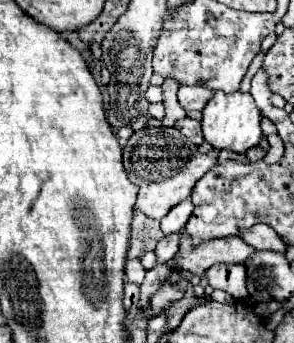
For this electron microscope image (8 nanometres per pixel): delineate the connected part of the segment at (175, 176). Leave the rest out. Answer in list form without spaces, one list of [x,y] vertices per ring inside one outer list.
[[[142,128],[134,132],[124,146],[124,168],[128,178],[140,188],[136,208],[150,218],[162,220],[172,206],[192,196],[194,184],[216,166],[220,150],[212,148],[208,154],[202,154],[198,146],[190,144],[186,136],[176,132],[176,128]]]

